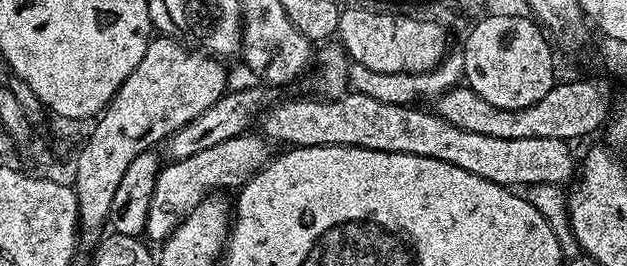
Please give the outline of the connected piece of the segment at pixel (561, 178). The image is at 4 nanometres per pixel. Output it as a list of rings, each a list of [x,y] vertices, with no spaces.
[[[353,91],[329,99],[314,97],[294,97],[279,105],[271,104],[261,114],[261,132],[271,142],[283,141],[286,147],[339,145],[440,159],[464,171],[472,171],[472,175],[480,175],[492,183],[507,187],[536,184],[562,187],[566,185],[565,181],[573,182],[576,177],[576,157],[574,161],[571,146],[560,139],[496,139],[493,135],[476,135],[476,131],[452,127],[452,123],[440,119],[433,111],[425,113],[413,104],[380,103],[369,95]]]

